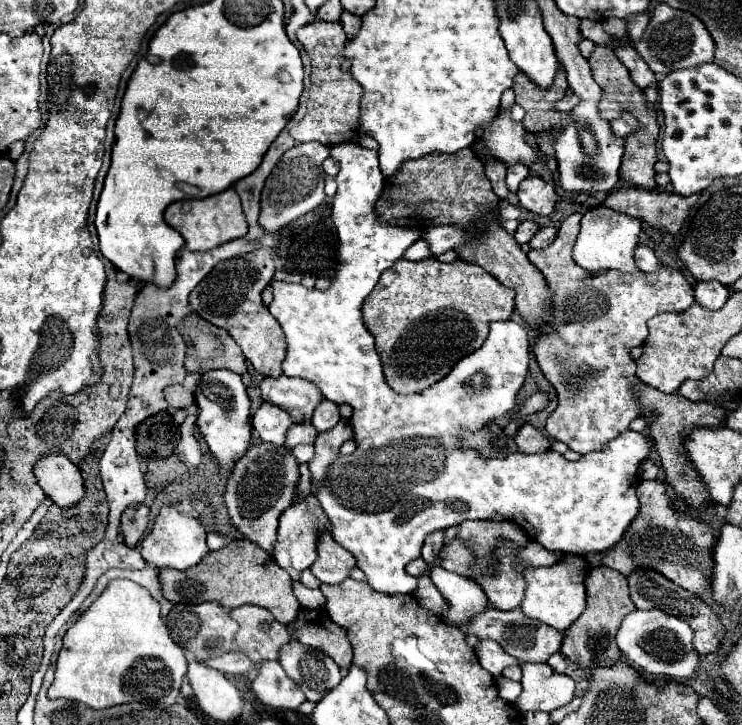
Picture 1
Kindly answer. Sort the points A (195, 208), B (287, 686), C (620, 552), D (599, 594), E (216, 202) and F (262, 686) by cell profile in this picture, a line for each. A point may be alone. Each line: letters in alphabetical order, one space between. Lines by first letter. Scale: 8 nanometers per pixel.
A E
B F
C
D

